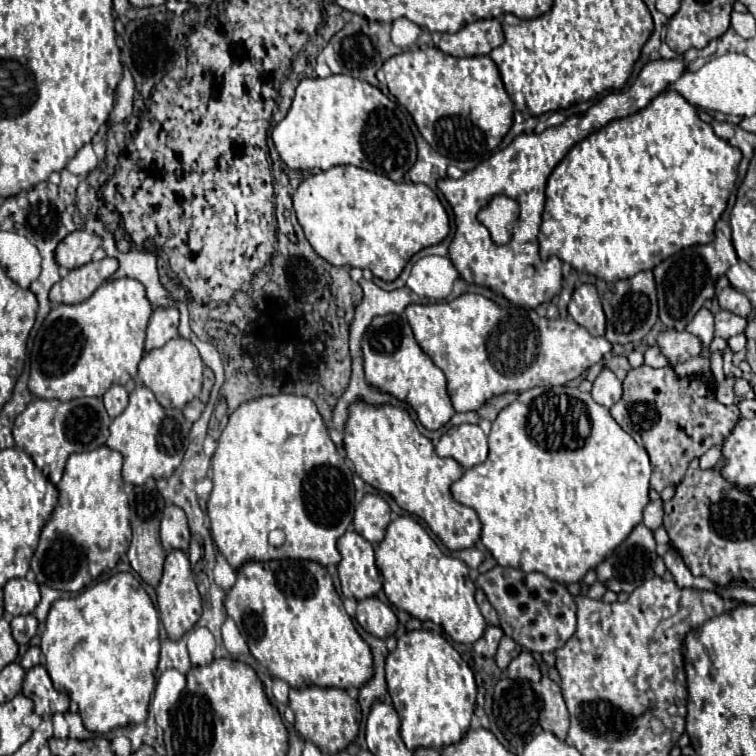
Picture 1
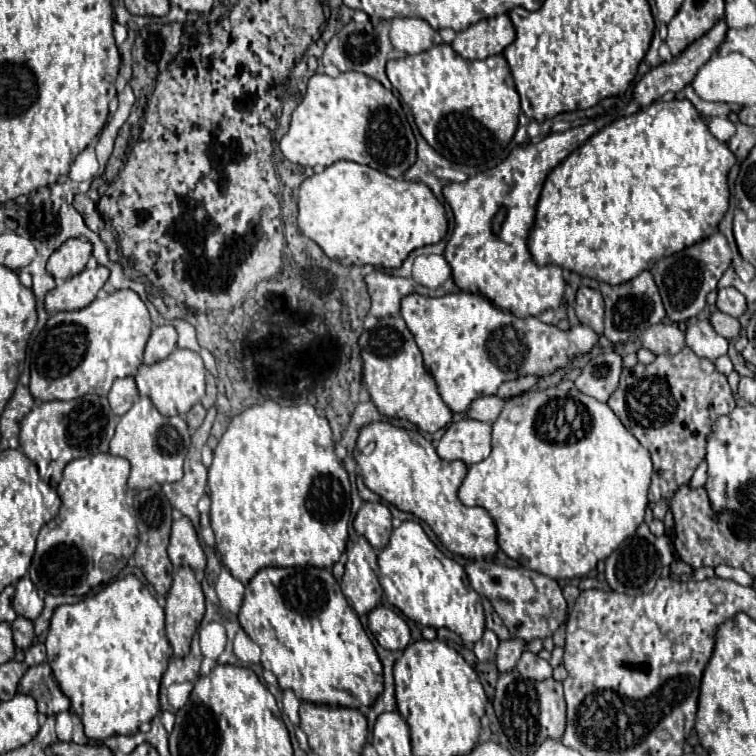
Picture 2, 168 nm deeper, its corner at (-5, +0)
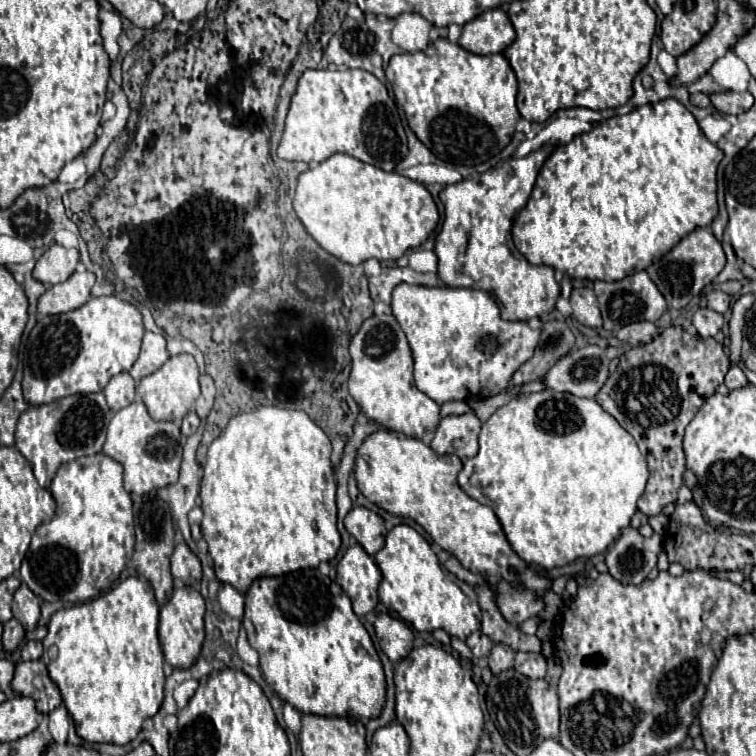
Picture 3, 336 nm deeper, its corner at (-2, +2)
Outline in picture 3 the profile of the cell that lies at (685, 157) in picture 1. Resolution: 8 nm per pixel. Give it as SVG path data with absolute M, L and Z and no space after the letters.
M667 98L667 100L655 102L655 104L639 106L639 108L631 110L629 114L625 114L625 116L611 116L611 118L603 120L595 130L573 138L569 144L561 144L561 146L553 148L553 152L549 154L549 158L545 160L545 164L539 170L539 176L537 176L537 182L533 186L529 202L525 204L525 208L519 210L519 214L513 220L513 228L511 228L513 242L515 242L517 250L531 264L551 266L553 270L561 270L561 272L569 274L571 278L579 278L579 280L587 278L587 280L593 280L593 282L595 280L603 280L603 282L623 280L623 276L629 276L631 272L645 270L651 264L651 258L667 254L681 238L685 238L695 228L709 226L713 222L713 218L717 216L715 170L717 170L721 158L723 158L723 152L705 138L705 134L701 132L695 116L681 102L677 102L675 98Z

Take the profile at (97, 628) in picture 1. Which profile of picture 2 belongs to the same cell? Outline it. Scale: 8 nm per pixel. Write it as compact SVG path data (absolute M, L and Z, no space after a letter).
M128 574L120 580L114 580L110 582L108 586L104 586L98 594L92 594L92 596L86 596L84 600L80 602L74 602L74 604L62 604L54 610L52 614L52 620L50 620L50 630L48 630L48 636L46 636L46 652L48 652L48 664L52 666L52 672L54 672L54 678L60 686L60 690L70 698L76 714L80 716L82 724L84 724L84 732L88 738L92 740L106 740L114 734L134 734L138 732L138 726L142 722L150 722L156 714L158 714L158 690L160 690L160 680L162 680L162 674L166 670L166 662L168 658L172 656L172 650L170 650L170 644L168 644L168 638L166 638L165 632L165 613L162 610L162 606L152 598L148 586L144 586L134 574Z

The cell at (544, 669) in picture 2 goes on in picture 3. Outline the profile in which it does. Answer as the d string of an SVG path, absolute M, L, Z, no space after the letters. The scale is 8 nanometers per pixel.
M517 652L515 670L527 678L543 678L545 676L545 658L543 654L535 654L535 652Z

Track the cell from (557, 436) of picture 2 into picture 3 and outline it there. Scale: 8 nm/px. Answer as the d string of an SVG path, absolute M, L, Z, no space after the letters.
M543 390L543 392L533 392L533 394L517 396L511 402L507 402L505 406L497 408L489 416L489 420L481 426L479 452L477 452L477 456L473 456L473 458L463 462L463 470L459 472L457 482L473 498L481 498L481 500L489 498L489 500L493 500L493 502L483 502L483 504L487 504L489 508L495 510L497 518L499 518L499 522L501 522L501 526L503 526L503 530L507 534L507 540L511 542L513 550L525 562L537 564L541 568L553 568L553 566L571 564L573 560L577 560L581 556L591 558L595 554L605 552L615 542L615 538L621 534L621 530L629 526L629 520L631 520L631 516L637 510L637 500L641 498L641 494L645 490L647 478L649 478L647 462L645 462L643 454L639 452L635 440L631 440L631 434L627 430L623 430L619 426L619 422L609 412L603 412L603 408L597 404L595 398L579 398L579 396L573 396L573 394L557 394L553 390Z

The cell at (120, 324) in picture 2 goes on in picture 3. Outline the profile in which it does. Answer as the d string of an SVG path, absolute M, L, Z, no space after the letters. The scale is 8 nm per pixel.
M99 296L73 312L57 316L39 316L25 344L23 396L35 404L51 404L69 394L101 392L107 382L135 364L145 334L141 312L117 298Z

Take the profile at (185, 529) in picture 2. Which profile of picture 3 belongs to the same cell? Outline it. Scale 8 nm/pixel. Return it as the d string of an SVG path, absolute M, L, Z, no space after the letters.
M179 544L171 556L171 574L175 580L183 582L185 586L193 586L201 580L201 562L199 558L187 548L187 544Z

